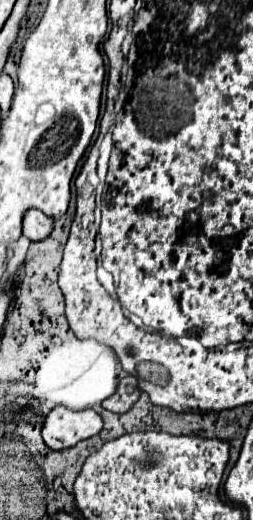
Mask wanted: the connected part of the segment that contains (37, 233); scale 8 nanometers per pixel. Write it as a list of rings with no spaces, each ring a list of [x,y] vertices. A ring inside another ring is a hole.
[[[34,208],[26,210],[22,218],[22,234],[34,242],[48,238],[52,232],[52,226],[54,226],[52,218],[44,216],[40,210],[34,210]]]

